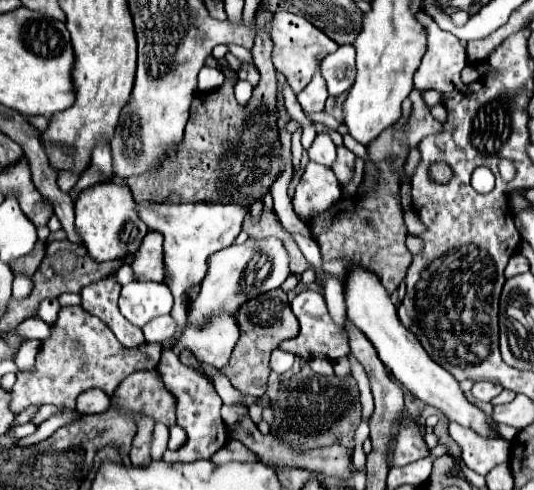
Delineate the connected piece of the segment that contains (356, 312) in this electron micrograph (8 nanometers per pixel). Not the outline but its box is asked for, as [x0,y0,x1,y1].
[344,267,500,439]

